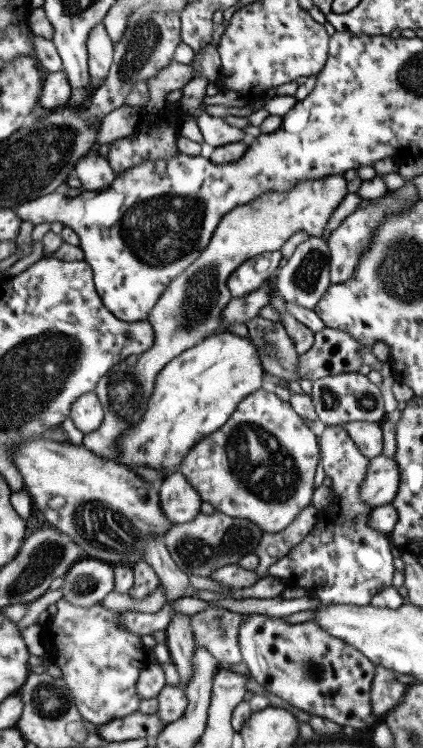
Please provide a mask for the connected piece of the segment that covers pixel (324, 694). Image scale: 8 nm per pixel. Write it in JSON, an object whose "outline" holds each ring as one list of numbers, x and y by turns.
{"outline":[[252,613,239,624,237,644,242,662,249,670,249,677,265,691,291,706,331,720,348,732,354,728,374,727,382,720,383,716,377,717,371,713,370,686,375,665,343,640,329,636,317,624,311,621,289,624,281,618]]}

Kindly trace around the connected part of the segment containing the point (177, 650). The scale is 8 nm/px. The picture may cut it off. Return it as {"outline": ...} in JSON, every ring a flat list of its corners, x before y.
{"outline":[[173,614,164,631,170,662,179,672,179,687,184,690,187,680,191,678,189,675,193,670,191,658,195,652,193,632,189,628,189,615]]}

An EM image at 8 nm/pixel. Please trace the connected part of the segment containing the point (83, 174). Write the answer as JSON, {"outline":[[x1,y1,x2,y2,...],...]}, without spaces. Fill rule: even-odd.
{"outline":[[90,151,79,155,73,167,72,172,75,172,85,191,104,190,115,178,114,172,109,167,109,161,96,152]]}

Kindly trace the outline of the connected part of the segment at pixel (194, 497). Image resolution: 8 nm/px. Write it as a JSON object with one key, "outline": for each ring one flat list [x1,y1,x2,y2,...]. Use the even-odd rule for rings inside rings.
{"outline":[[175,470,157,485,159,508,173,523,187,522,199,513,201,500,183,476]]}

